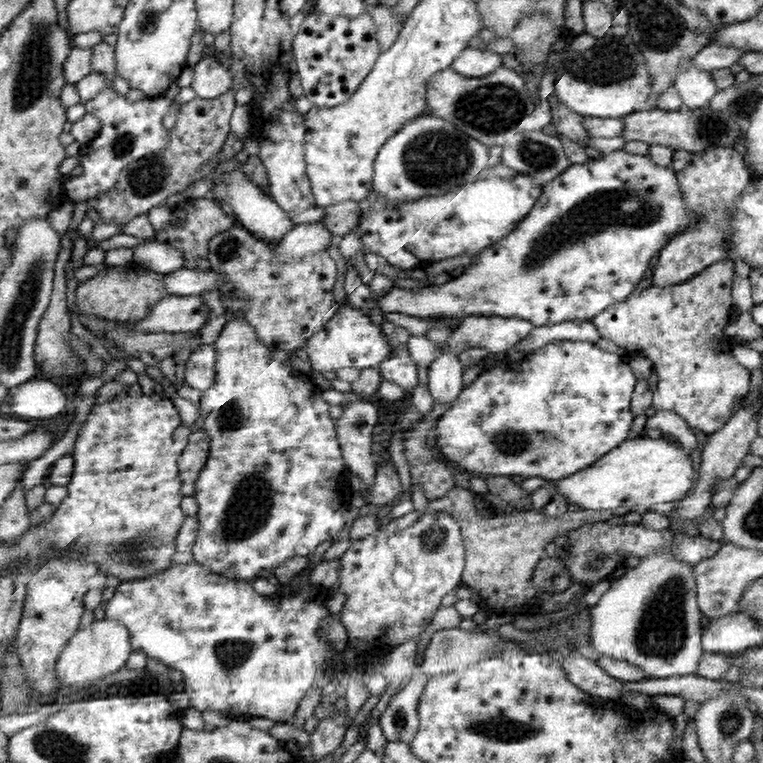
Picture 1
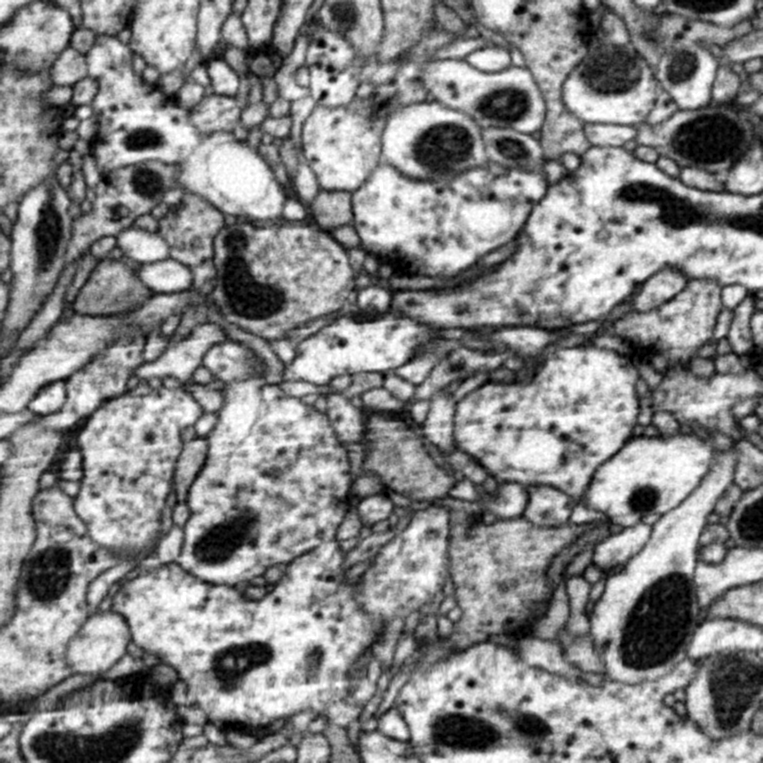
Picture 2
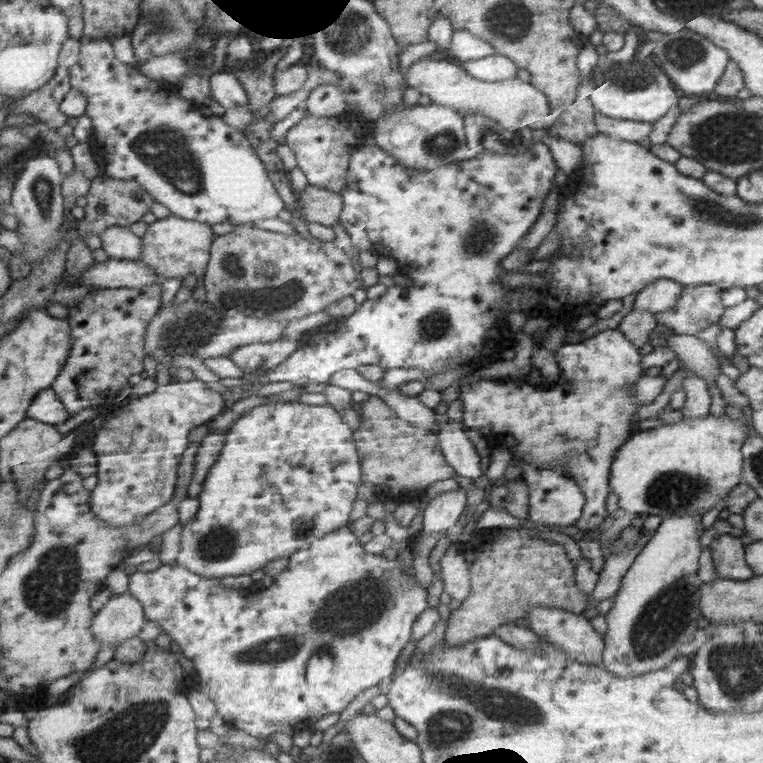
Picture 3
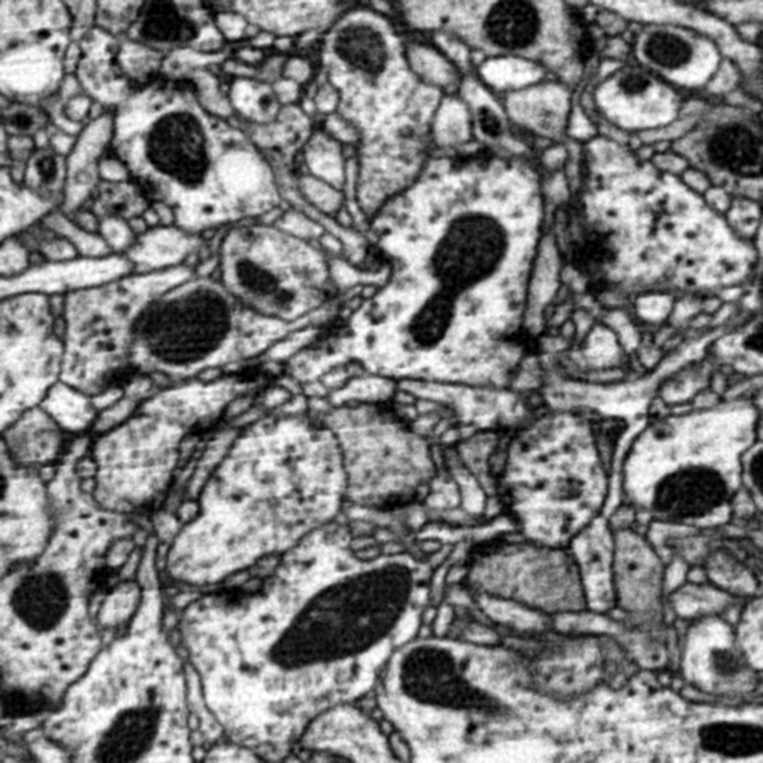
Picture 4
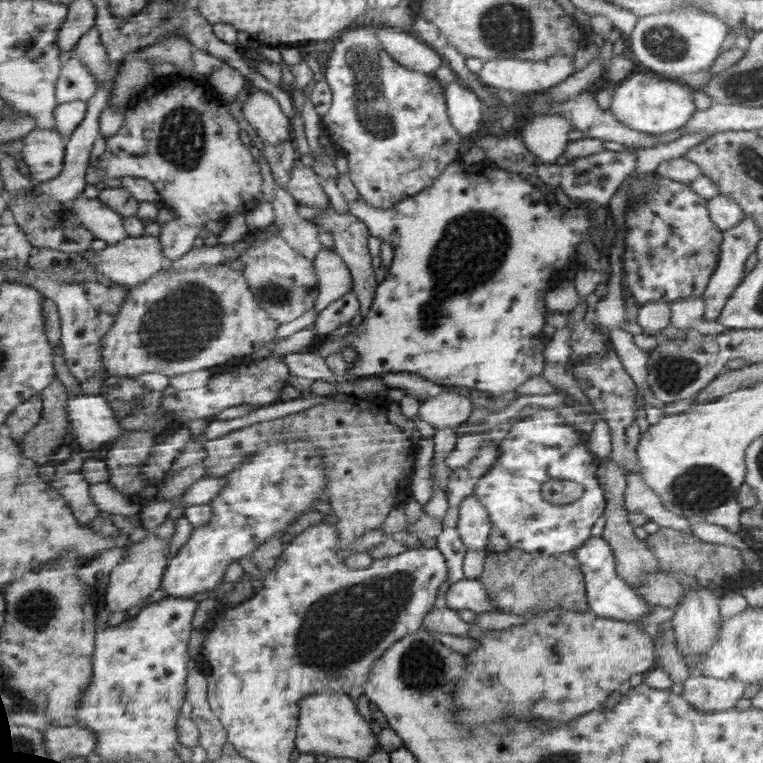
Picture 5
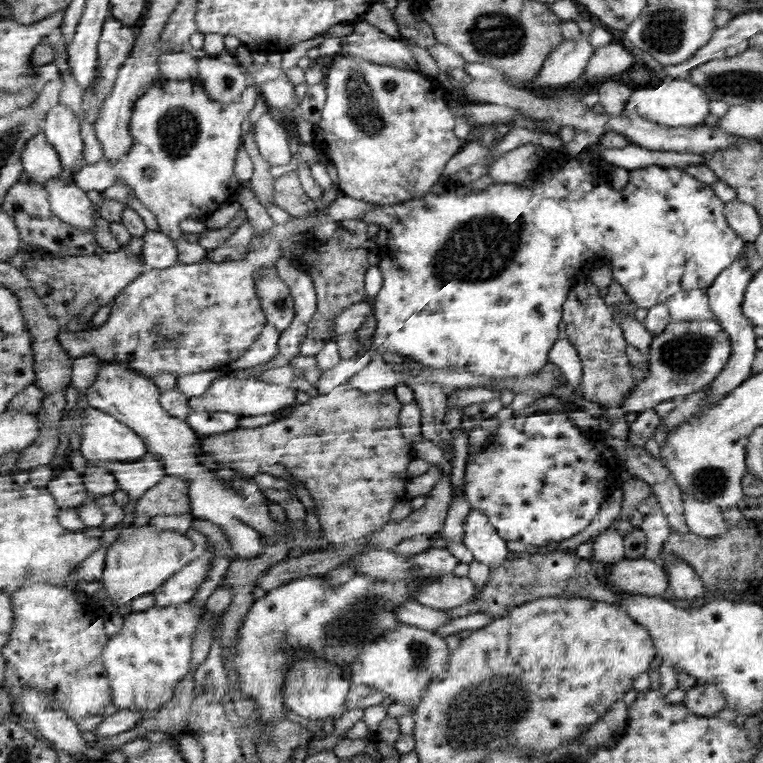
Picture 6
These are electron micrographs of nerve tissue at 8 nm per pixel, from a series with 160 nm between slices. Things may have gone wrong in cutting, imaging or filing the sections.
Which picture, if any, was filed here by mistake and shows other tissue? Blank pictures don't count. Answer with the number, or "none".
none

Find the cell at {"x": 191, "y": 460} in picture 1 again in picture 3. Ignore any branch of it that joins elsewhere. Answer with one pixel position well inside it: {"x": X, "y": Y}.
{"x": 209, "y": 450}

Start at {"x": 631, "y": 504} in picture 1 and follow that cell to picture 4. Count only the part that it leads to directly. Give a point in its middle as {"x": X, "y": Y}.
{"x": 684, "y": 470}

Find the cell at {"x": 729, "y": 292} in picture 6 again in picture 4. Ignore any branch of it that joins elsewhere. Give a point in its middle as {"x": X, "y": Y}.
{"x": 744, "y": 215}

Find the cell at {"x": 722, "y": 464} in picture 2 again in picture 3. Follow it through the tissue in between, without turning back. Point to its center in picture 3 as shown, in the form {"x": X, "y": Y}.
{"x": 656, "y": 611}

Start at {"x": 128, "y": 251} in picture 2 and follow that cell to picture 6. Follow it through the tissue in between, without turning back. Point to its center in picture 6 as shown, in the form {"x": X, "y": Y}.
{"x": 67, "y": 202}

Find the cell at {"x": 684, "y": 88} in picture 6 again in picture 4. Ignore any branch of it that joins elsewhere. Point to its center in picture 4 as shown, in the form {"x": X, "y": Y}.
{"x": 631, "y": 99}

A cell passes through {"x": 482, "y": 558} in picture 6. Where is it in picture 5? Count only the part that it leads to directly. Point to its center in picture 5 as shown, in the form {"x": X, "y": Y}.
{"x": 473, "y": 526}

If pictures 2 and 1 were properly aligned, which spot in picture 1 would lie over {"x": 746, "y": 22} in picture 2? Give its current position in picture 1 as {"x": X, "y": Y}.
{"x": 752, "y": 16}

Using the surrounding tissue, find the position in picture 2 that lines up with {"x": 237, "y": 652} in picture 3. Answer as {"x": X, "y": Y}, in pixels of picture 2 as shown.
{"x": 230, "y": 656}

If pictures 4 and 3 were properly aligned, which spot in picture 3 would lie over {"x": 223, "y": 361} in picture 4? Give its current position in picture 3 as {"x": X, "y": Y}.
{"x": 230, "y": 357}

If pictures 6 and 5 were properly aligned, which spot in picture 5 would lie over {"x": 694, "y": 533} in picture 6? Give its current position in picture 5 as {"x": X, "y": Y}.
{"x": 688, "y": 538}

